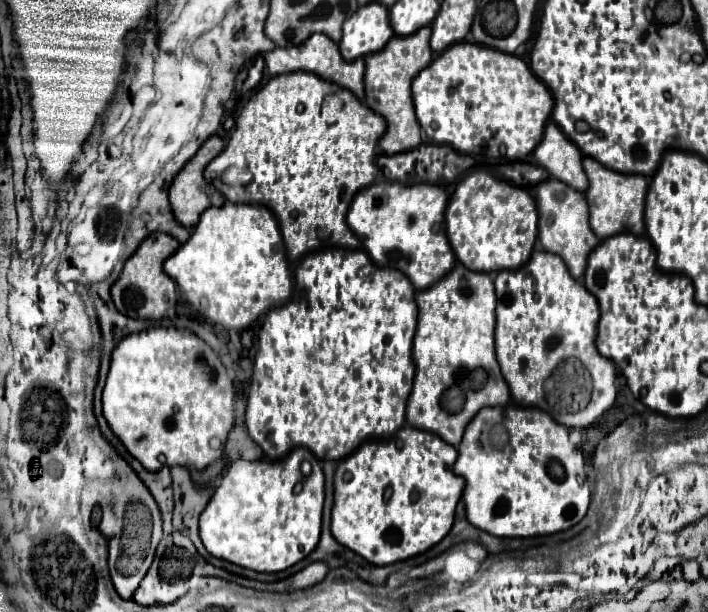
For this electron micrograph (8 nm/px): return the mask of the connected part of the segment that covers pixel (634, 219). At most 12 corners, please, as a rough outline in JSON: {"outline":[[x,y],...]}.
{"outline":[[583,158],[597,238],[641,236],[649,178]]}

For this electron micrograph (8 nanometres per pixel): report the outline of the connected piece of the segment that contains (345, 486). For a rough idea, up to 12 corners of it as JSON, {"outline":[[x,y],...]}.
{"outline":[[403,426],[335,470],[331,534],[377,566],[441,542],[457,450]]}

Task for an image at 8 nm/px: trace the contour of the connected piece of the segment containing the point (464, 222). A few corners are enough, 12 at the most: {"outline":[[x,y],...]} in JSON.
{"outline":[[475,170],[445,228],[475,272],[515,270],[537,238],[535,198]]}

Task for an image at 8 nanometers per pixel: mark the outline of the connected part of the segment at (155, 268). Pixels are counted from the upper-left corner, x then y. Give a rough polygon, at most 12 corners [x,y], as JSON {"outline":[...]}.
{"outline":[[149,234],[111,288],[115,308],[157,320],[175,282],[163,262],[179,242]]}

